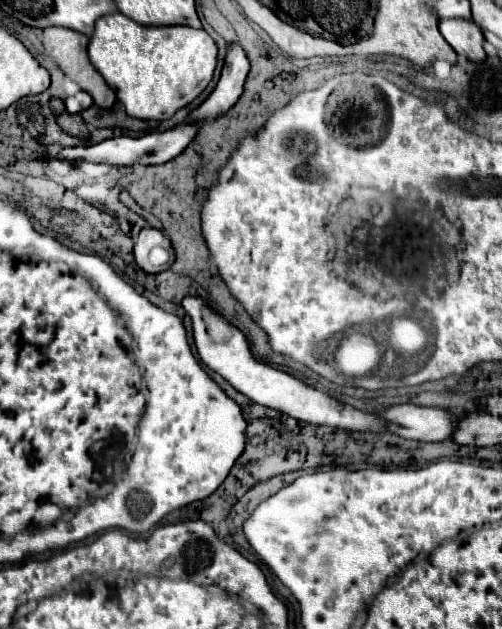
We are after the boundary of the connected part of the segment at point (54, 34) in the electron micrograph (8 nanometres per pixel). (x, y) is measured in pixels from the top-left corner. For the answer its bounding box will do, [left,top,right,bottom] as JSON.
[42,27,116,109]

